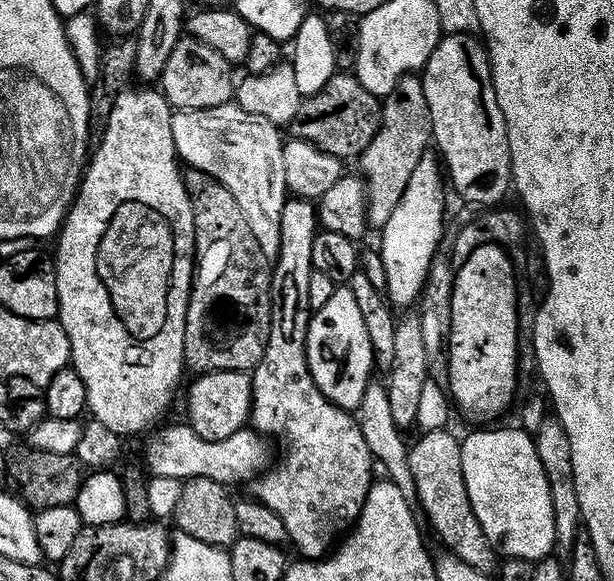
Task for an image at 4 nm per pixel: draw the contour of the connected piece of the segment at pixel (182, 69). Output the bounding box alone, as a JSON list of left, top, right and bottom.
[158,38,234,109]

